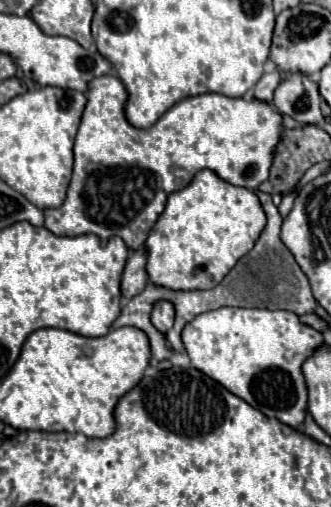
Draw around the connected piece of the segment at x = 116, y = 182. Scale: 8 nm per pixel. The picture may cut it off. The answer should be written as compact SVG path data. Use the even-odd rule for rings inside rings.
M115 73L89 83L67 199L59 209L45 209L45 227L51 233L67 237L93 233L103 241L121 237L135 251L163 213L167 197L189 185L201 169L211 169L231 185L247 189L257 189L269 177L275 145L283 137L283 117L271 103L203 93L175 103L155 127L137 129L125 117L127 95Z

